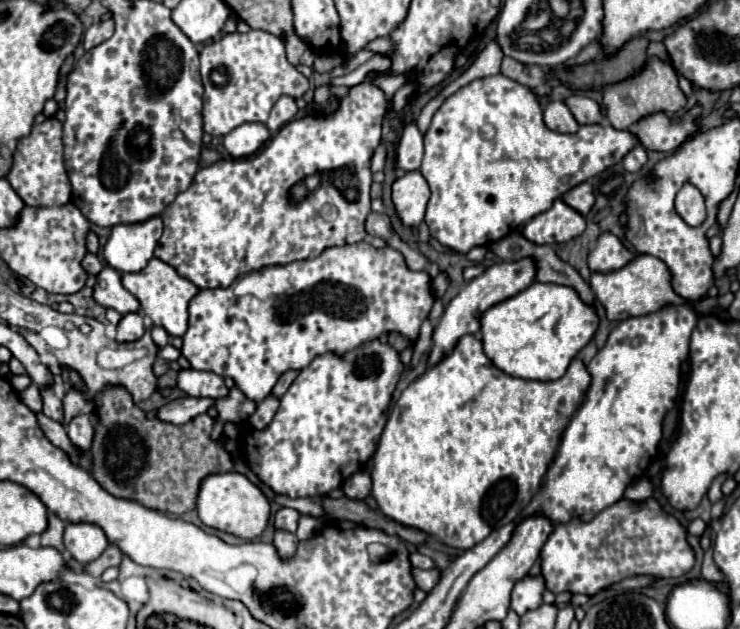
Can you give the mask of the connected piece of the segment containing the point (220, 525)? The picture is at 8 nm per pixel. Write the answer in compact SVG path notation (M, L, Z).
M238 472L212 474L200 486L198 516L204 526L234 534L244 540L254 540L268 528L270 502L266 500L266 496L260 492L258 486L254 486L246 476Z

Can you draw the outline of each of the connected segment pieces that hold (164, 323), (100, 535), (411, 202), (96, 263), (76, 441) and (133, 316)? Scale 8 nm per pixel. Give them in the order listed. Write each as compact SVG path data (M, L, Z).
M152 258L148 266L142 272L124 274L122 276L124 288L134 294L140 302L140 310L152 318L154 326L162 326L170 336L184 336L188 330L188 304L190 300L200 292L198 286L190 284L190 280L178 276L174 268L170 268L166 262Z
M78 522L78 524L66 524L64 530L64 546L70 552L70 556L82 564L88 564L96 560L108 546L106 534L96 524Z
M406 172L392 186L392 202L406 226L418 226L424 220L428 200L430 188L420 172Z
M86 252L84 260L82 260L82 268L84 268L88 274L96 276L96 274L102 270L102 262L98 260L98 256L96 256L96 254L90 254L90 252Z
M80 414L76 416L68 426L66 426L66 434L70 438L70 442L82 452L88 454L88 448L92 444L92 436L94 436L94 424L90 414Z
M128 312L126 316L122 316L118 324L116 342L132 342L138 340L142 334L144 334L144 324L140 312Z

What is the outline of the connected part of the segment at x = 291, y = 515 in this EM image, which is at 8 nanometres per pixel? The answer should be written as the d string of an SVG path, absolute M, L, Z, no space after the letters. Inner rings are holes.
M280 508L276 512L276 528L296 532L298 520L300 520L300 514L296 510L292 510L292 508Z

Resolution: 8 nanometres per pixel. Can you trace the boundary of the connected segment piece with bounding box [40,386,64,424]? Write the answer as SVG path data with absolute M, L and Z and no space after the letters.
M42 386L40 388L42 390L42 400L44 400L44 414L48 416L48 418L52 418L52 420L56 420L56 422L64 422L64 412L62 412L62 400L58 398L58 396L54 396L54 392L52 392L52 388L46 388L46 386Z

